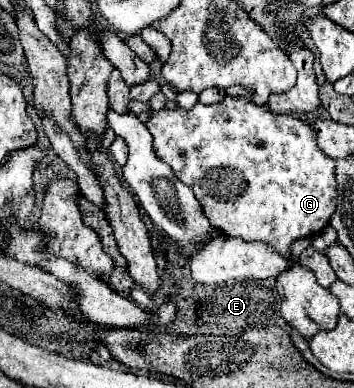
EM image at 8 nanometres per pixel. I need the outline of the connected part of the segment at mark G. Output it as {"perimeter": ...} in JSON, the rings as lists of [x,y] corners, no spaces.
{"perimeter":[[[224,97],[222,101],[214,103],[214,105],[202,105],[202,103],[196,103],[192,109],[162,109],[162,111],[152,111],[150,113],[150,119],[146,121],[146,127],[148,131],[152,133],[154,137],[154,149],[156,149],[156,155],[168,163],[174,171],[174,175],[184,181],[196,195],[196,199],[200,201],[202,209],[204,209],[204,215],[208,217],[208,221],[224,235],[228,237],[242,237],[244,241],[262,241],[262,243],[268,243],[270,247],[278,249],[278,253],[282,253],[282,257],[290,259],[290,243],[296,241],[296,239],[304,239],[304,237],[310,237],[310,235],[316,235],[320,233],[328,223],[330,223],[330,215],[334,213],[334,197],[336,197],[336,189],[338,189],[338,183],[336,183],[336,161],[328,159],[322,149],[318,149],[318,143],[316,143],[316,137],[314,137],[314,129],[304,123],[302,119],[294,117],[294,115],[278,115],[278,113],[270,113],[270,109],[260,107],[260,105],[254,105],[250,99],[246,97]]]}

